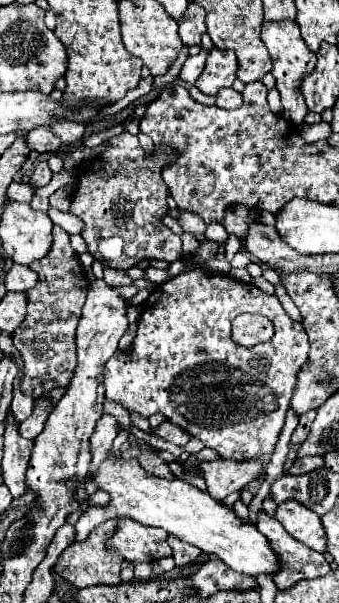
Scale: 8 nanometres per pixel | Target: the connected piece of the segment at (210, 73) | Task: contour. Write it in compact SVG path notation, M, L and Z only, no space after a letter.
M211 49L207 65L205 65L201 77L197 79L195 87L203 95L217 95L219 89L233 85L233 81L237 79L235 73L237 73L237 57L235 57L235 53L233 51Z

